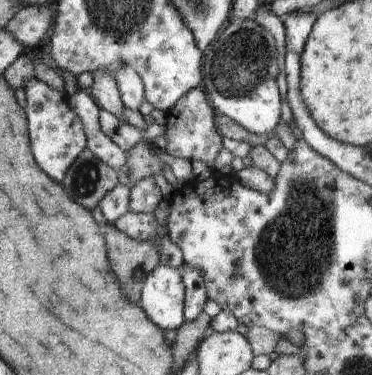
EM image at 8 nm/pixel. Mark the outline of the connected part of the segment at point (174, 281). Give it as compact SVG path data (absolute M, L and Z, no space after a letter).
M159 264L144 279L140 307L164 331L178 330L186 322L186 287L174 266Z

